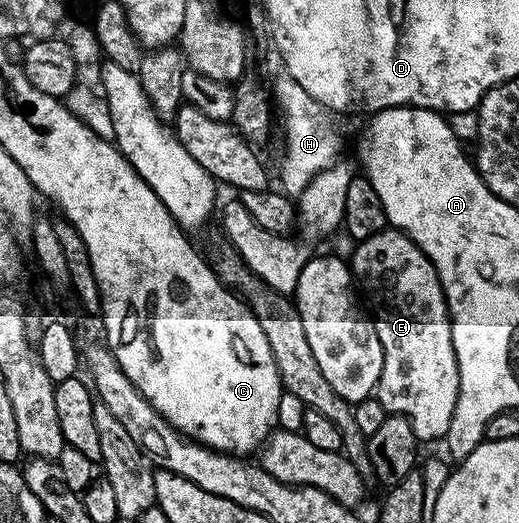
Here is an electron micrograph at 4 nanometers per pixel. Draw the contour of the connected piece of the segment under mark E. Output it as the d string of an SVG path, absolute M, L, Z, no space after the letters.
M392 227L356 242L354 249L353 280L363 294L383 347L383 371L375 396L383 403L386 414L406 417L418 442L440 442L447 427L451 427L451 415L455 415L459 363L451 339L445 292L435 267L406 233Z

